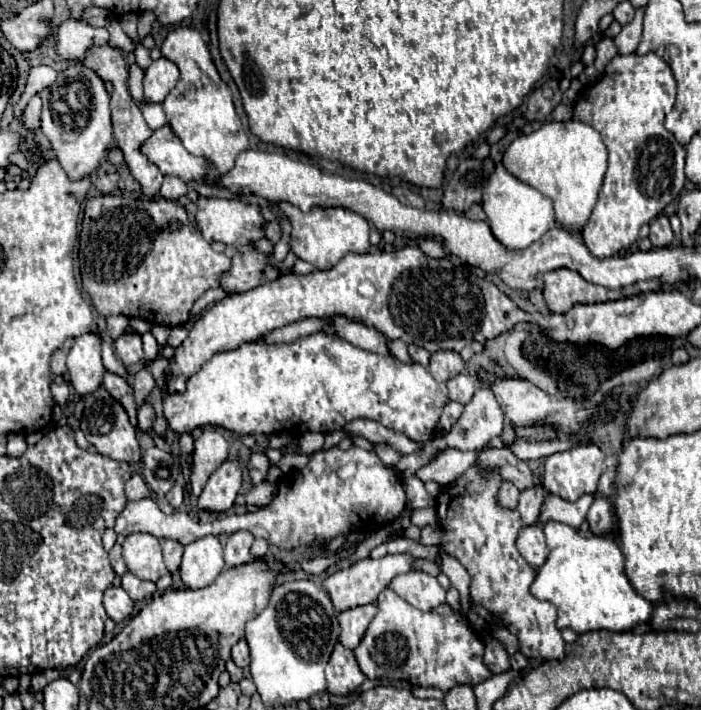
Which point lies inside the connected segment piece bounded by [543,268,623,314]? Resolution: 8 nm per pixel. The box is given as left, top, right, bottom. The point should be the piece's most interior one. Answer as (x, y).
(564, 288)

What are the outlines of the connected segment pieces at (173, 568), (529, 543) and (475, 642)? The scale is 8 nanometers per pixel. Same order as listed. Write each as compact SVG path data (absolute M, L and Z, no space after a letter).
M161 540L161 546L163 546L163 556L165 556L167 570L171 574L175 574L179 570L179 564L181 564L183 546L179 542L175 542L175 540Z
M533 524L533 526L523 526L519 530L519 536L517 536L517 548L521 552L521 556L533 566L533 568L539 568L549 550L545 546L545 534L543 534L543 528L539 524Z
M385 588L379 594L377 608L379 612L369 624L359 648L353 650L361 672L369 680L405 680L447 692L457 684L477 686L493 676L483 662L483 642L465 622L463 614L453 610L447 602L431 612L423 612Z

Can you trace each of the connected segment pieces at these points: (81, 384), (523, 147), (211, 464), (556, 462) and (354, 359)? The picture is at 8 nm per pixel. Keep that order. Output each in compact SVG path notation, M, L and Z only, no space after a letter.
M87 332L75 338L67 356L67 368L71 384L81 396L87 396L101 386L105 366L101 360L101 338L97 332Z
M549 122L529 136L519 136L503 154L503 166L515 178L553 200L557 222L579 230L589 220L601 190L607 170L607 148L599 132L583 122Z
M203 428L203 434L195 440L193 450L193 472L191 472L191 490L195 496L201 494L211 472L227 458L229 446L227 440L213 428Z
M577 446L561 454L553 454L543 466L543 488L563 500L575 502L583 494L595 494L599 476L605 470L605 454L597 446Z
M317 332L293 344L269 346L263 342L249 342L235 350L219 352L187 380L187 388L183 392L163 390L161 398L169 428L177 434L193 432L201 426L221 426L241 436L275 434L291 430L291 424L293 428L305 424L305 432L331 434L355 418L367 418L381 422L385 428L395 432L403 432L419 444L425 444L433 438L439 414L447 402L447 386L437 382L421 364L403 364L395 356L379 356L355 348L345 340L329 338L327 334Z

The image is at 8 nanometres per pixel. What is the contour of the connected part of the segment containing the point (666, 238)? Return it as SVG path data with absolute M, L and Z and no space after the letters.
M659 214L655 216L651 222L651 234L649 234L649 240L655 248L663 248L663 246L669 246L671 240L673 240L673 230L669 226L669 218L665 214Z

